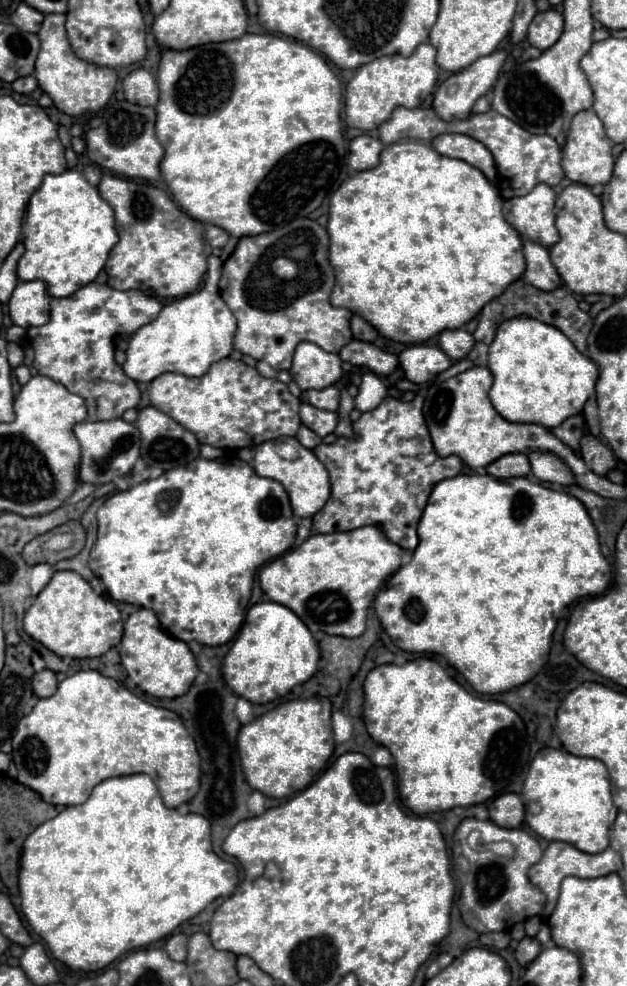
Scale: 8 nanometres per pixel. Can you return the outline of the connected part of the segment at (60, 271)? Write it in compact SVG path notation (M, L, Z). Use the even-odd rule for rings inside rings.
M78 170L44 178L40 190L28 202L22 236L26 252L18 262L18 278L42 280L53 298L72 296L76 288L90 284L104 268L110 250L118 244L114 210Z

